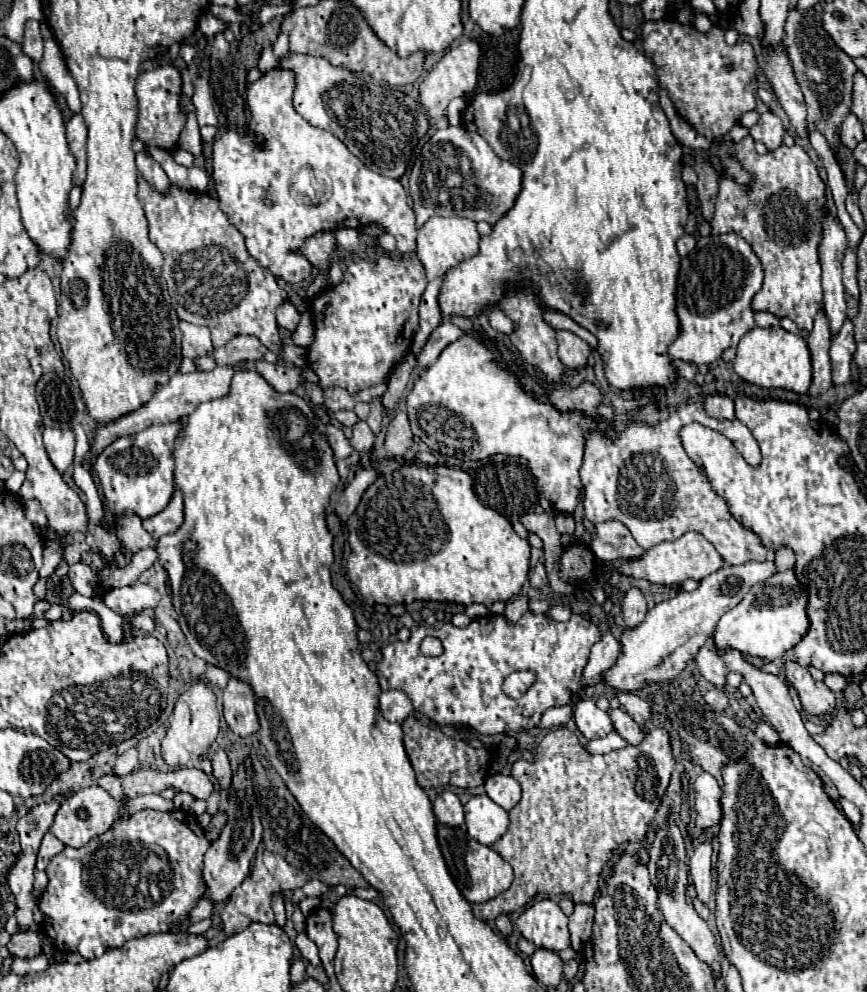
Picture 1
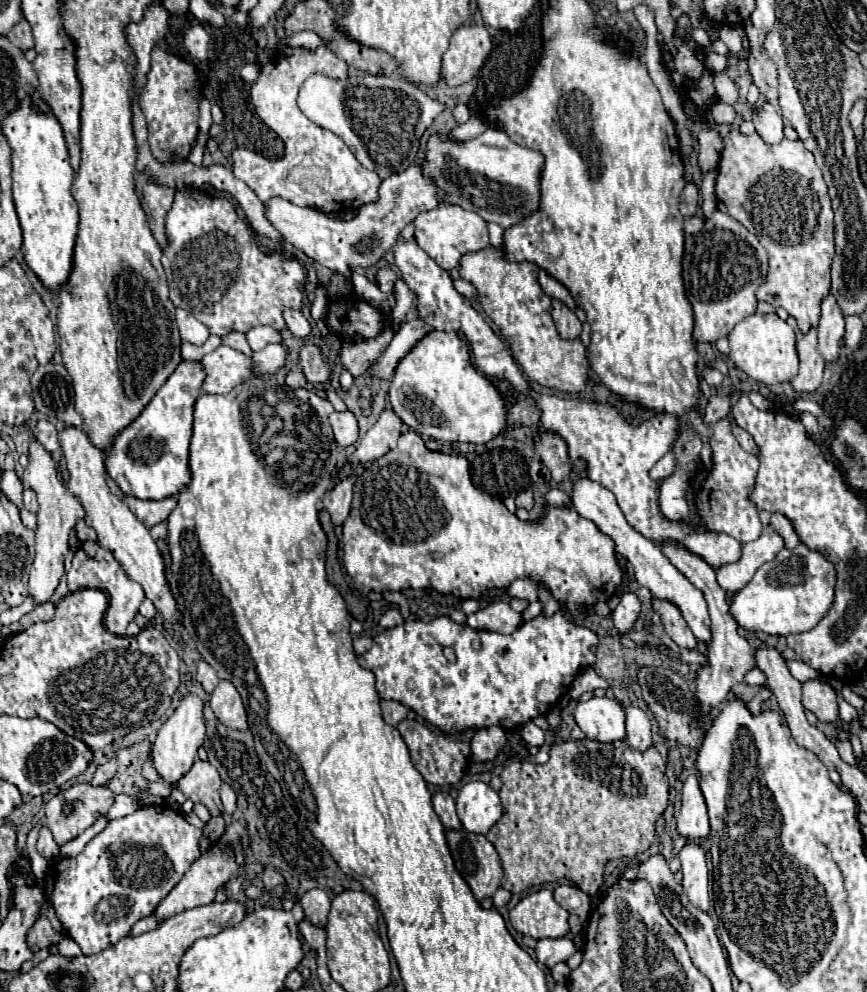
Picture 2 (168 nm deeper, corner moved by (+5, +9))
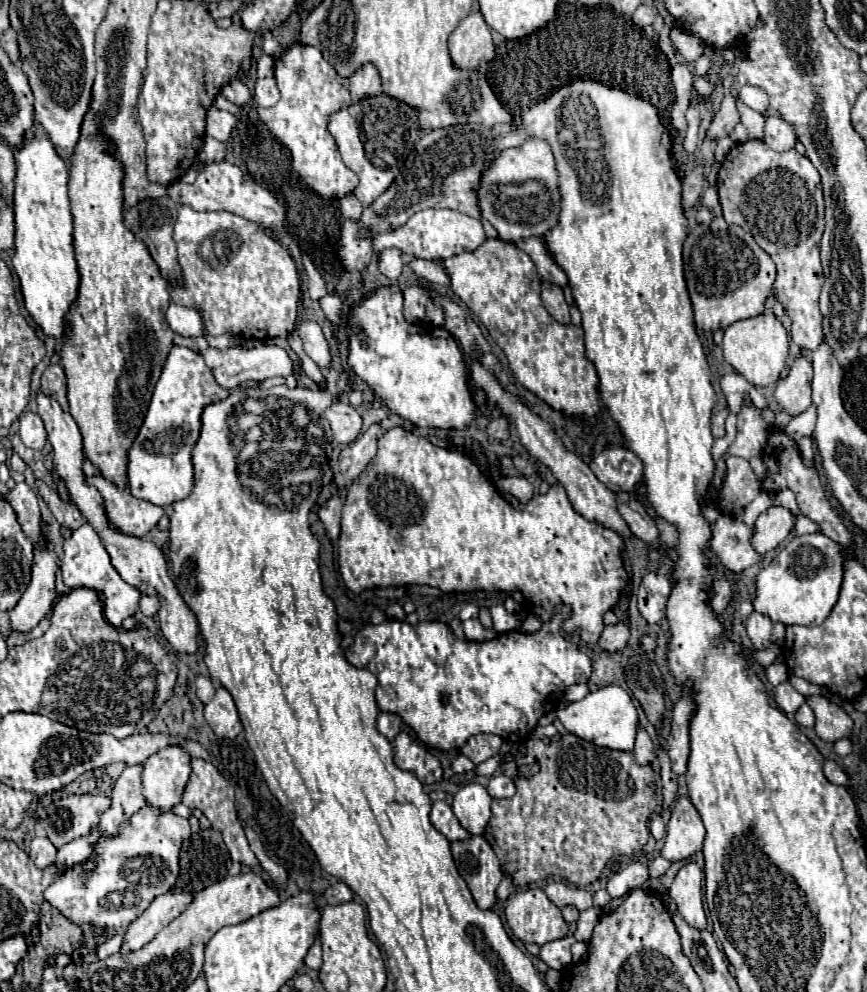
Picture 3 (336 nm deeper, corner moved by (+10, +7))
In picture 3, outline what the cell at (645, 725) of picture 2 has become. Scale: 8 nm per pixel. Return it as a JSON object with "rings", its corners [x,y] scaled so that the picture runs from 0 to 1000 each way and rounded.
{"rings":[[[736,733],[736,739],[734,739],[734,751],[731,751],[731,765],[738,769],[738,771],[750,771],[750,767],[757,763],[754,761],[754,751],[747,743],[747,739]]]}

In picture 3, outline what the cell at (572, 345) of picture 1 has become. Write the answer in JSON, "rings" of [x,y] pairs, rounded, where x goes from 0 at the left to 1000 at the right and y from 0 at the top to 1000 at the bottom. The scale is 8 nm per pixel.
{"rings":[[[625,285],[625,305],[630,314],[648,328],[657,328],[657,309],[651,303],[651,295],[646,289],[637,285]]]}

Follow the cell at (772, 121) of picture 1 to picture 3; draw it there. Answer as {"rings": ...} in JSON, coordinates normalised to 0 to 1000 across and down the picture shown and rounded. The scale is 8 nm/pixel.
{"rings":[[[900,116],[884,118],[881,124],[881,138],[879,142],[893,152],[909,152],[918,144],[918,136],[913,126],[909,126]]]}

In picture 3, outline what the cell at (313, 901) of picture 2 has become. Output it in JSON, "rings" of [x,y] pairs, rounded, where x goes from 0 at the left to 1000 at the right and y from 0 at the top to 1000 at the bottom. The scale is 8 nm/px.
{"rings":[[[364,941],[364,949],[362,949],[362,953],[355,957],[355,963],[353,963],[351,971],[353,971],[353,975],[358,975],[358,977],[362,977],[362,979],[367,979],[369,973],[371,973],[371,955],[369,955],[367,941]]]}

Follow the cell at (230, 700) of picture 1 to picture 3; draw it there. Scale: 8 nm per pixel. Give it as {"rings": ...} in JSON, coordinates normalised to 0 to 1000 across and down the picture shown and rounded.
{"rings":[[[251,693],[247,705],[235,713],[235,723],[251,743],[270,745],[279,737],[270,705],[258,693]]]}

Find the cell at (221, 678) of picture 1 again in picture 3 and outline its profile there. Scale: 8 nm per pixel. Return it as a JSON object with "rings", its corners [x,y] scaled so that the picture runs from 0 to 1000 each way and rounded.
{"rings":[[[235,680],[226,682],[226,701],[233,709],[240,709],[247,703],[247,691],[242,682],[235,682]]]}

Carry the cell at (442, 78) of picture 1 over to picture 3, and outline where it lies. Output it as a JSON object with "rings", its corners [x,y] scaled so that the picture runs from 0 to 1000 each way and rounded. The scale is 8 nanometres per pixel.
{"rings":[[[542,13],[517,39],[519,59],[526,70],[551,70],[558,61],[570,59],[565,29],[554,13]]]}

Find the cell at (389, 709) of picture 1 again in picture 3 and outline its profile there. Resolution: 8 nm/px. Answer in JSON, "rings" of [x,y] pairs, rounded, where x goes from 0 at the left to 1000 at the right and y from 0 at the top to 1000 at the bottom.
{"rings":[[[441,717],[436,721],[436,737],[445,743],[445,745],[454,745],[457,739],[461,737],[461,731],[464,731],[464,725],[457,721],[457,719],[445,719]]]}

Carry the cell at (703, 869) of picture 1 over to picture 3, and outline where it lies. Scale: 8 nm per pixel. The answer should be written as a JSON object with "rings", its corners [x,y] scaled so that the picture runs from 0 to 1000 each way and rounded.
{"rings":[[[796,868],[791,870],[782,882],[777,884],[777,890],[770,898],[775,908],[782,912],[784,922],[794,928],[794,932],[812,936],[814,934],[814,922],[810,907],[811,878]]]}

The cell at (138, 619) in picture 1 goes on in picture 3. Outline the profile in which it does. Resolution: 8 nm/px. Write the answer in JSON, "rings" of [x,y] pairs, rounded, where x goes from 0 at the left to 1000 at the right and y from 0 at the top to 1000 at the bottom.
{"rings":[[[171,600],[161,602],[161,616],[164,616],[168,622],[180,622],[182,614],[185,614],[185,608],[180,606],[180,602],[171,602]]]}

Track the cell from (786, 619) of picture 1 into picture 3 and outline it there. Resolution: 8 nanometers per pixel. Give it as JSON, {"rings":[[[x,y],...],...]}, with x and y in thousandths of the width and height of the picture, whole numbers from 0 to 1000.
{"rings":[[[939,537],[913,543],[900,557],[877,574],[870,586],[870,616],[902,630],[946,630],[967,606],[971,588],[971,553],[955,541]]]}

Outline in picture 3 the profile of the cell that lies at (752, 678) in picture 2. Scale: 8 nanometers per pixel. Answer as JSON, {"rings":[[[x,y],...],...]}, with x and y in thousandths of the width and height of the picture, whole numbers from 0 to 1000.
{"rings":[[[890,668],[886,674],[884,674],[884,682],[886,682],[886,686],[890,689],[890,691],[897,691],[897,689],[902,689],[902,686],[907,686],[909,684],[909,674],[907,674],[907,670],[904,668]]]}

